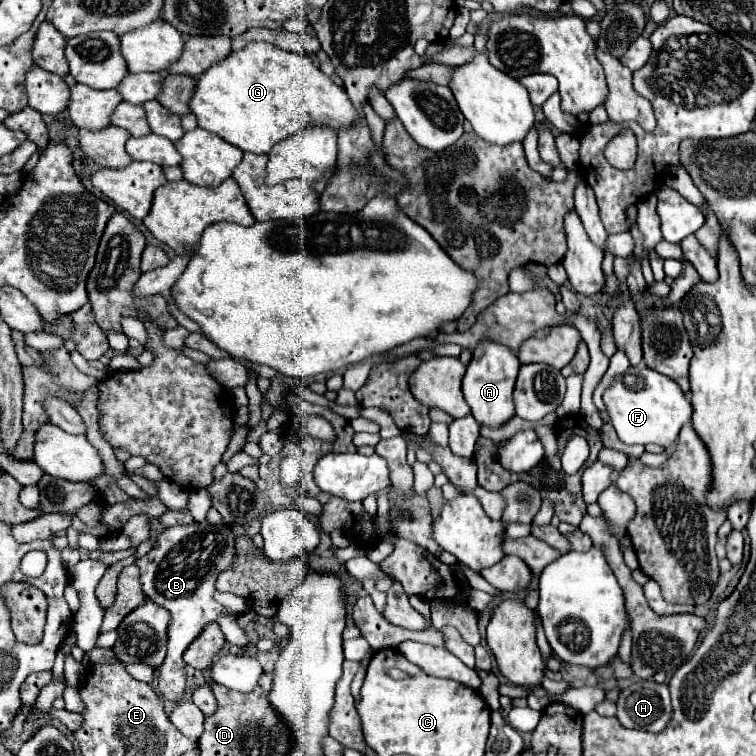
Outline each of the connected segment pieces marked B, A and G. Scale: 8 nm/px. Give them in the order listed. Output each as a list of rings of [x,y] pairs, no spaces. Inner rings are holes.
[[[194,521],[190,525],[166,527],[158,533],[156,539],[158,545],[138,559],[136,565],[140,567],[140,583],[146,597],[172,613],[172,623],[168,629],[168,655],[158,667],[158,687],[168,701],[180,701],[186,687],[186,663],[182,661],[184,651],[194,641],[194,637],[202,633],[206,623],[216,623],[218,615],[236,617],[232,611],[214,601],[218,573],[234,563],[236,535],[226,523],[210,525],[206,521]]]
[[[482,341],[474,349],[472,361],[470,361],[466,375],[464,375],[464,381],[462,381],[462,393],[464,393],[466,403],[472,409],[472,417],[480,425],[496,429],[514,417],[512,391],[514,391],[518,369],[520,369],[518,357],[504,345],[498,345],[492,341]]]
[[[252,41],[246,49],[232,51],[230,57],[202,73],[196,79],[196,93],[190,101],[190,109],[198,117],[202,129],[216,133],[218,137],[222,137],[230,145],[240,147],[242,151],[258,155],[266,155],[278,141],[300,133],[300,129],[306,129],[310,125],[324,125],[338,133],[340,129],[356,123],[356,119],[360,117],[358,109],[346,97],[346,91],[338,87],[318,67],[314,67],[308,55],[282,51],[262,41]]]

